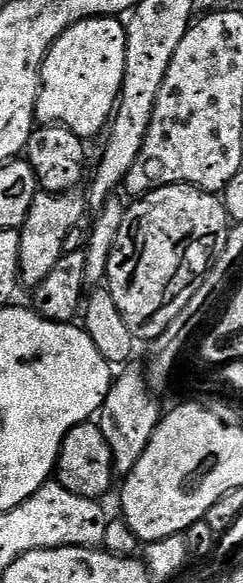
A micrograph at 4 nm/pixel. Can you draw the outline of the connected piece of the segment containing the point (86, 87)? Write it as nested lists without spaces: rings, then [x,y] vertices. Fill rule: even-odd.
[[[95,17],[82,19],[72,25],[58,38],[42,63],[42,86],[38,88],[38,103],[34,114],[39,124],[55,123],[72,129],[84,141],[93,135],[101,136],[111,122],[111,116],[118,106],[125,79],[126,28],[118,17]]]

